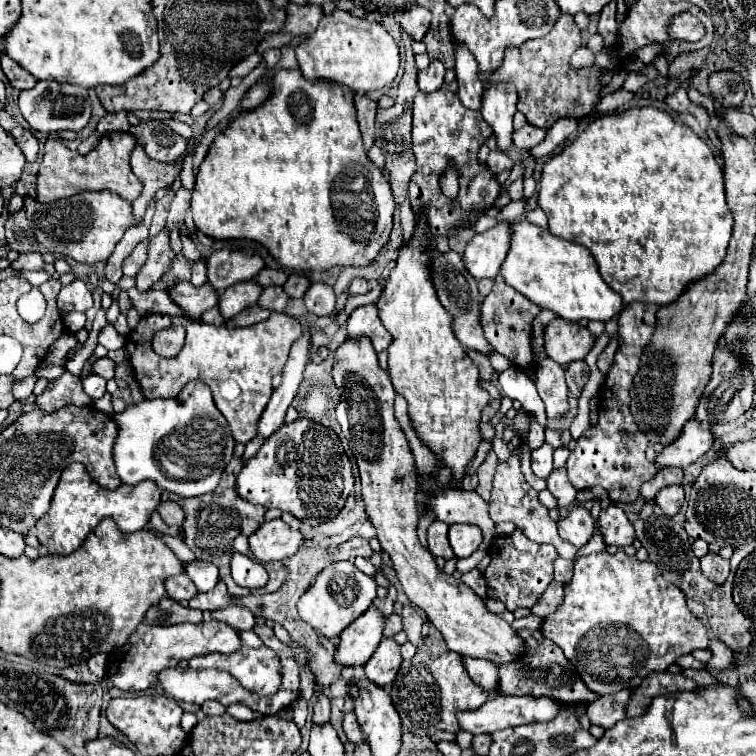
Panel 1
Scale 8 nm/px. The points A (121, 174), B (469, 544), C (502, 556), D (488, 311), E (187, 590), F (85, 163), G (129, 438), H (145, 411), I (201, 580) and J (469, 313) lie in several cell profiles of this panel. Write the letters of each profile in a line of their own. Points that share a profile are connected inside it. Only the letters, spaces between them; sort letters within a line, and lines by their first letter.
A F
B
C
D
E
G H
I
J

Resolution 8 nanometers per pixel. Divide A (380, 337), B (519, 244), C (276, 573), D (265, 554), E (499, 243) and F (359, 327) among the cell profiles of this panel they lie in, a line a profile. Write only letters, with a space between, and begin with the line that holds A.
A F
B
C
D
E

